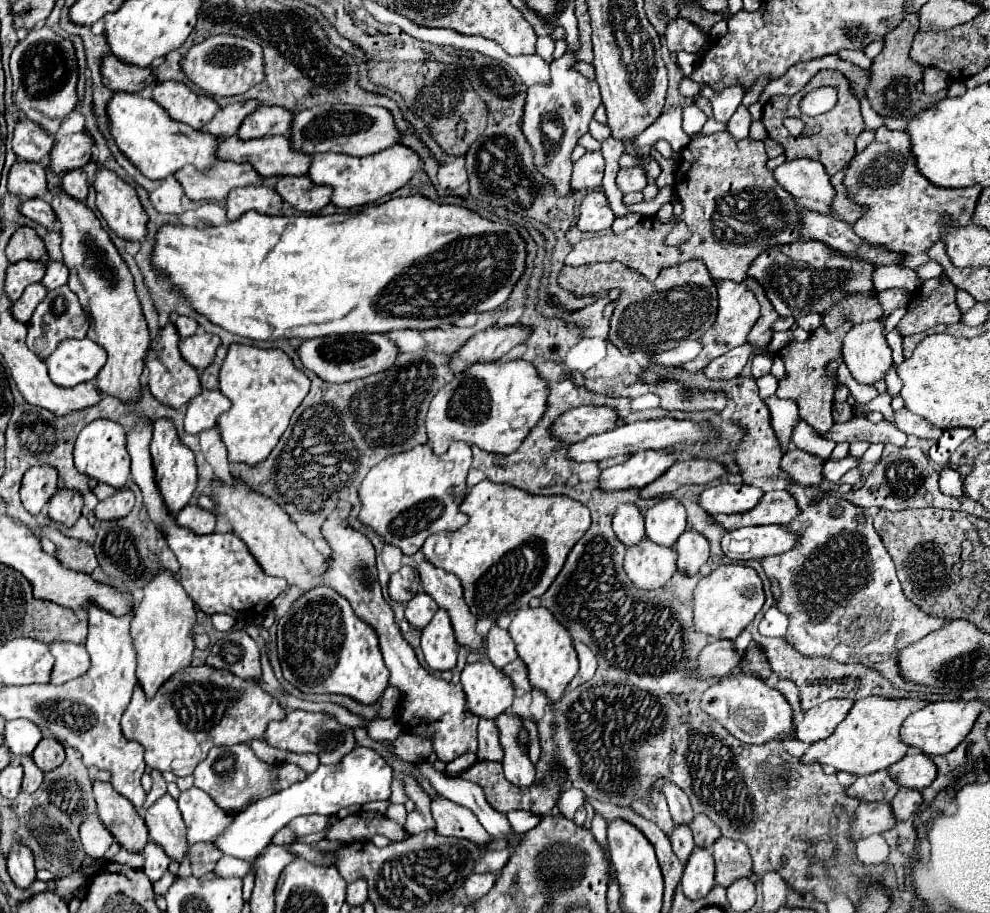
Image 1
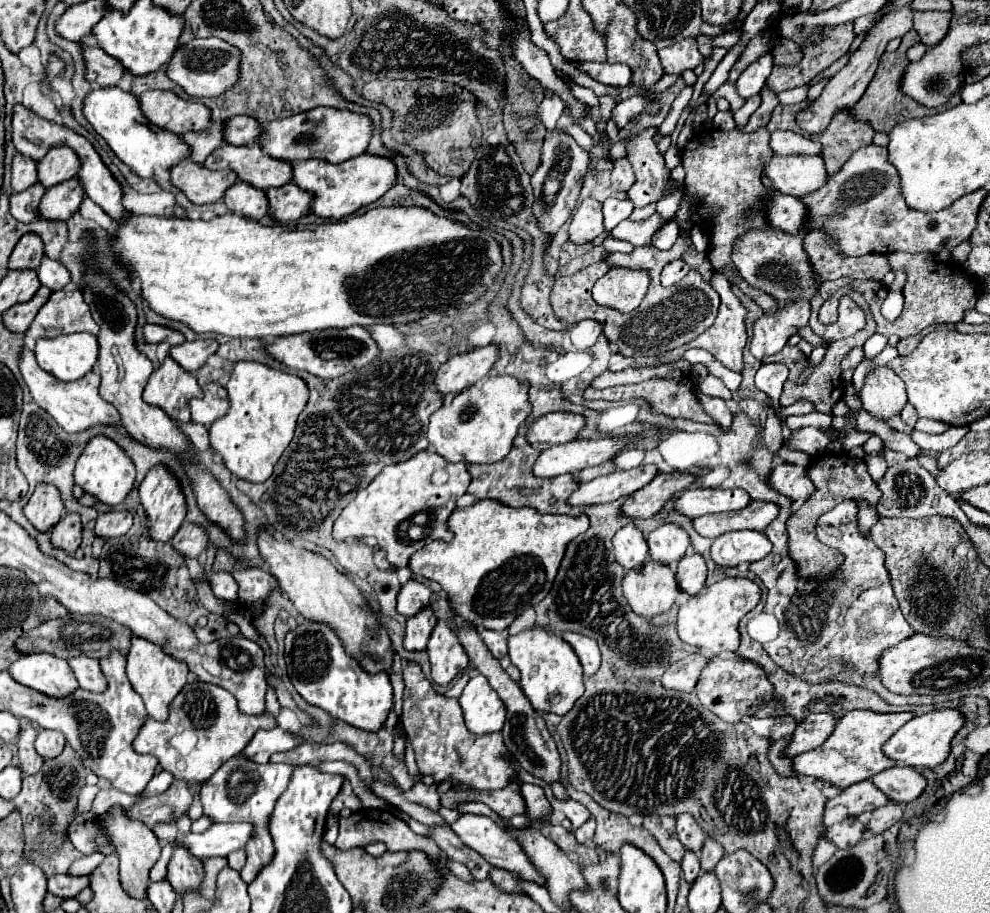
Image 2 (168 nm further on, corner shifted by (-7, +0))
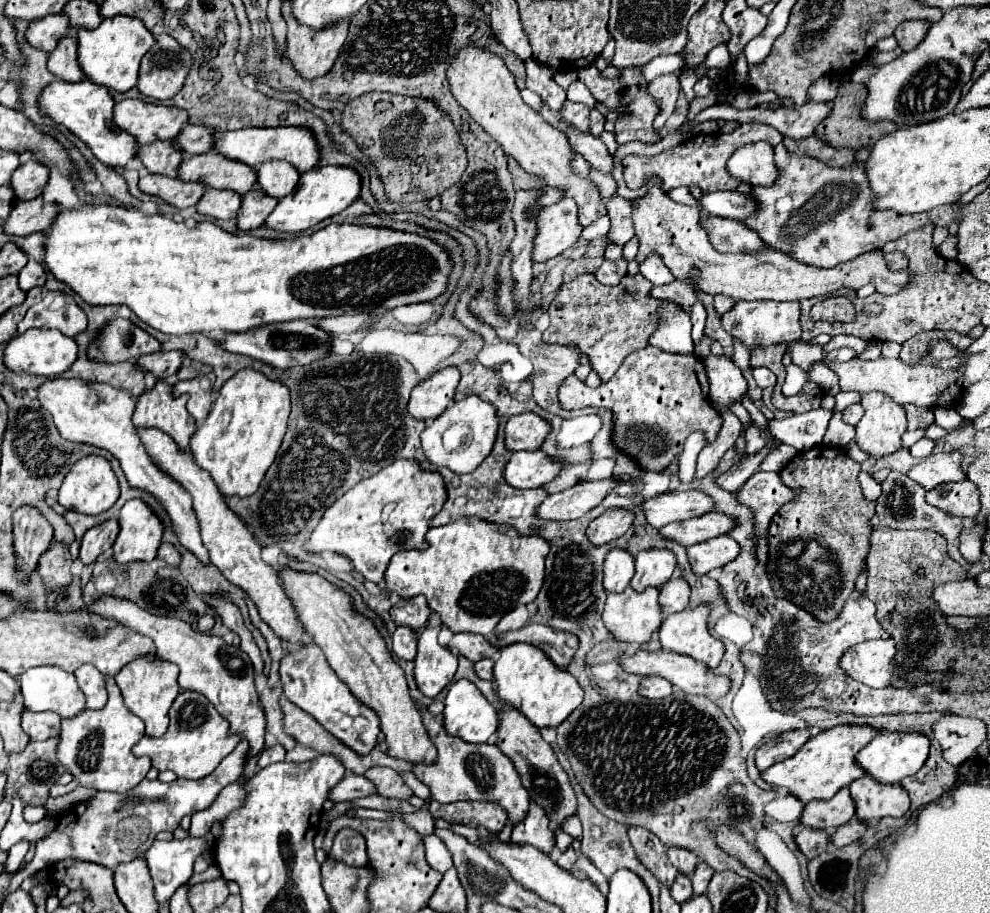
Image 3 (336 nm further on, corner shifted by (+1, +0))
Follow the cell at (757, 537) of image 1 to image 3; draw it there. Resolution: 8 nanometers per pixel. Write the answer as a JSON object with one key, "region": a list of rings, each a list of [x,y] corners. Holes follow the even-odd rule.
{"region":[[[724,534],[690,546],[688,554],[690,554],[692,570],[702,576],[714,568],[720,568],[732,562],[740,554],[740,544],[734,542],[734,538],[730,538],[728,534]]]}

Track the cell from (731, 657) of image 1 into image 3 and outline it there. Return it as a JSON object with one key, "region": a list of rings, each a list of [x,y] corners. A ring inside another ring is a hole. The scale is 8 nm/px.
{"region":[[[648,676],[640,684],[640,694],[646,698],[666,698],[672,694],[672,684],[662,676]]]}

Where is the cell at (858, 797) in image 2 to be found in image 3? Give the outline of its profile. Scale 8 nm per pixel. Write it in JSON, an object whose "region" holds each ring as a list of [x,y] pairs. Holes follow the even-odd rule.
{"region":[[[842,788],[830,800],[808,802],[802,812],[802,824],[832,832],[832,828],[848,824],[854,816],[856,816],[856,804],[850,796],[850,790]]]}

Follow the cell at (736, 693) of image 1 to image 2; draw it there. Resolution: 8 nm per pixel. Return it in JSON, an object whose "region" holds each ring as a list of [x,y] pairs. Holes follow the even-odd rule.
{"region":[[[720,656],[708,658],[706,666],[702,668],[702,674],[696,684],[696,694],[700,702],[712,710],[718,718],[724,722],[740,722],[740,718],[754,716],[754,712],[770,700],[770,694],[774,692],[774,686],[768,682],[764,670],[752,662],[740,662],[740,660],[724,660]]]}

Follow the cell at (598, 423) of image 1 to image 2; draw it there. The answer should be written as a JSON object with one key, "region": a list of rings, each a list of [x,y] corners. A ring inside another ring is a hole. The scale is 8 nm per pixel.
{"region":[[[552,412],[530,424],[526,440],[536,450],[546,450],[550,446],[572,442],[582,428],[584,428],[584,416],[568,412]]]}

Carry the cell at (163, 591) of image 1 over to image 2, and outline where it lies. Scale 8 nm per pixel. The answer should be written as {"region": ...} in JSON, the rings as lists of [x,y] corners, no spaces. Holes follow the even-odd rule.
{"region":[[[134,638],[130,656],[128,656],[128,664],[126,664],[126,674],[128,674],[128,680],[134,686],[134,690],[142,696],[148,716],[154,720],[166,720],[170,702],[176,698],[176,694],[184,688],[184,684],[188,680],[188,666],[184,662],[178,662],[172,656],[164,654],[158,644],[152,644],[144,638]]]}

